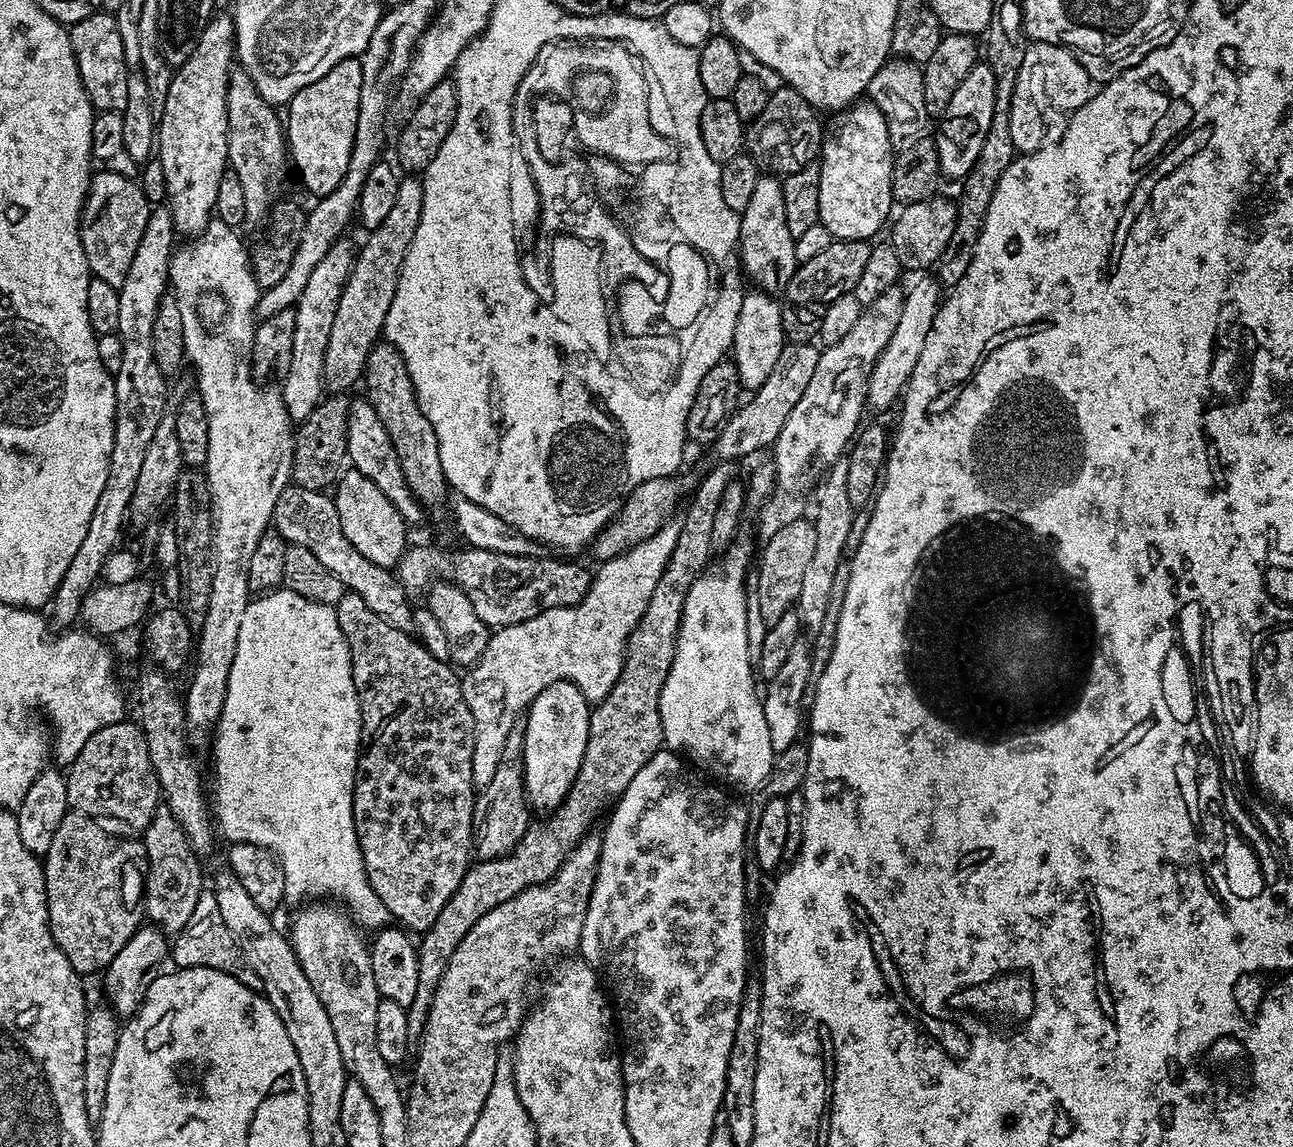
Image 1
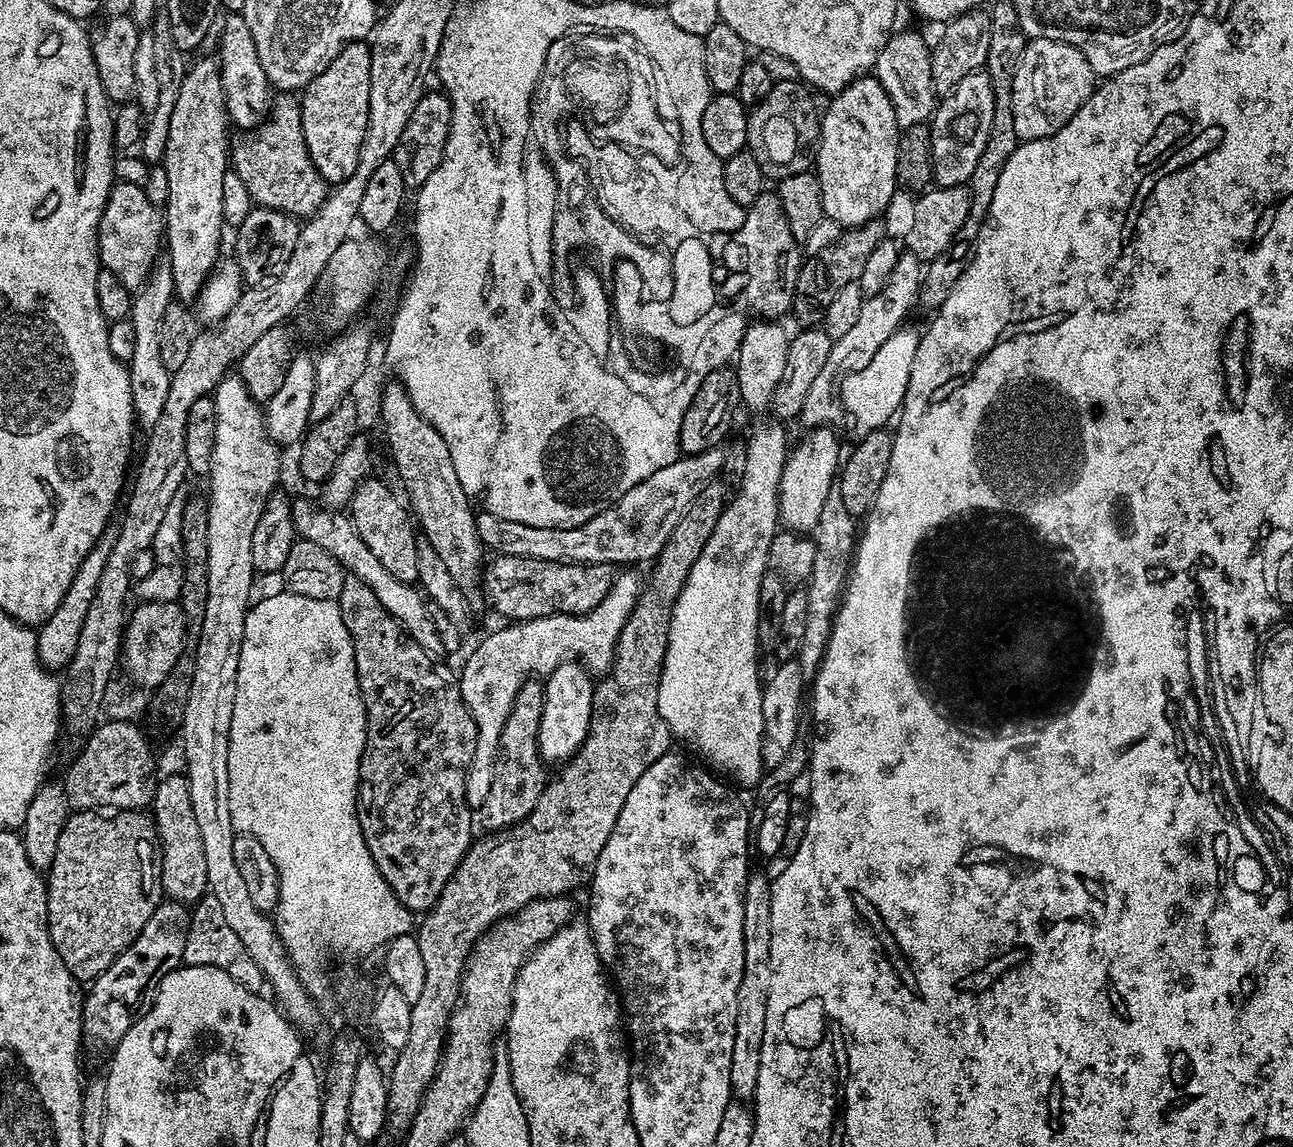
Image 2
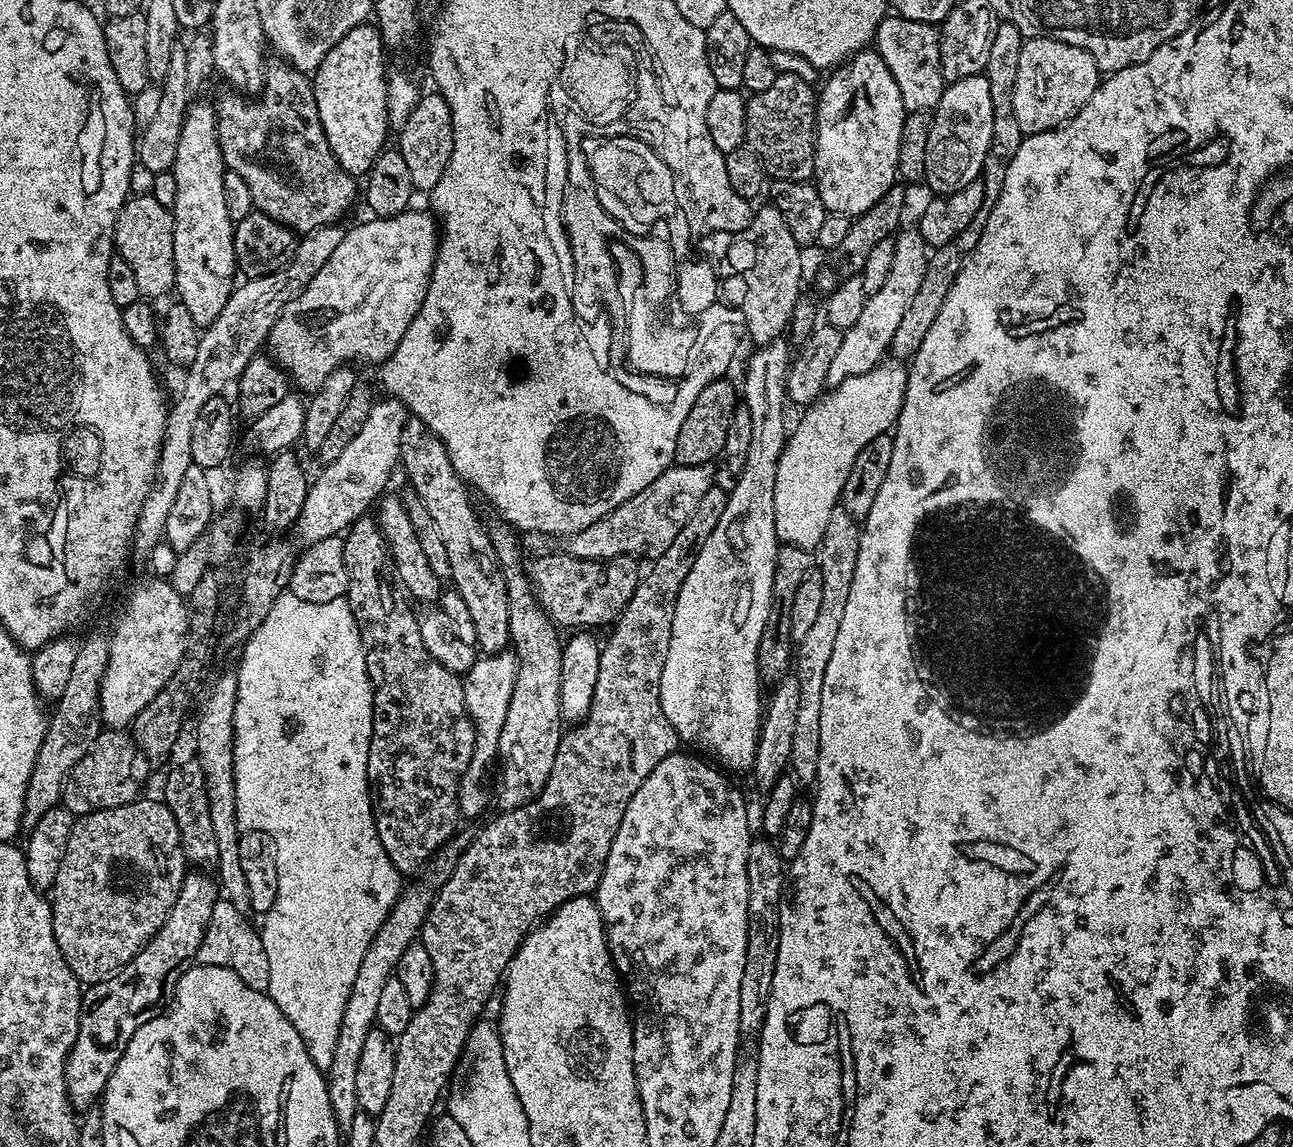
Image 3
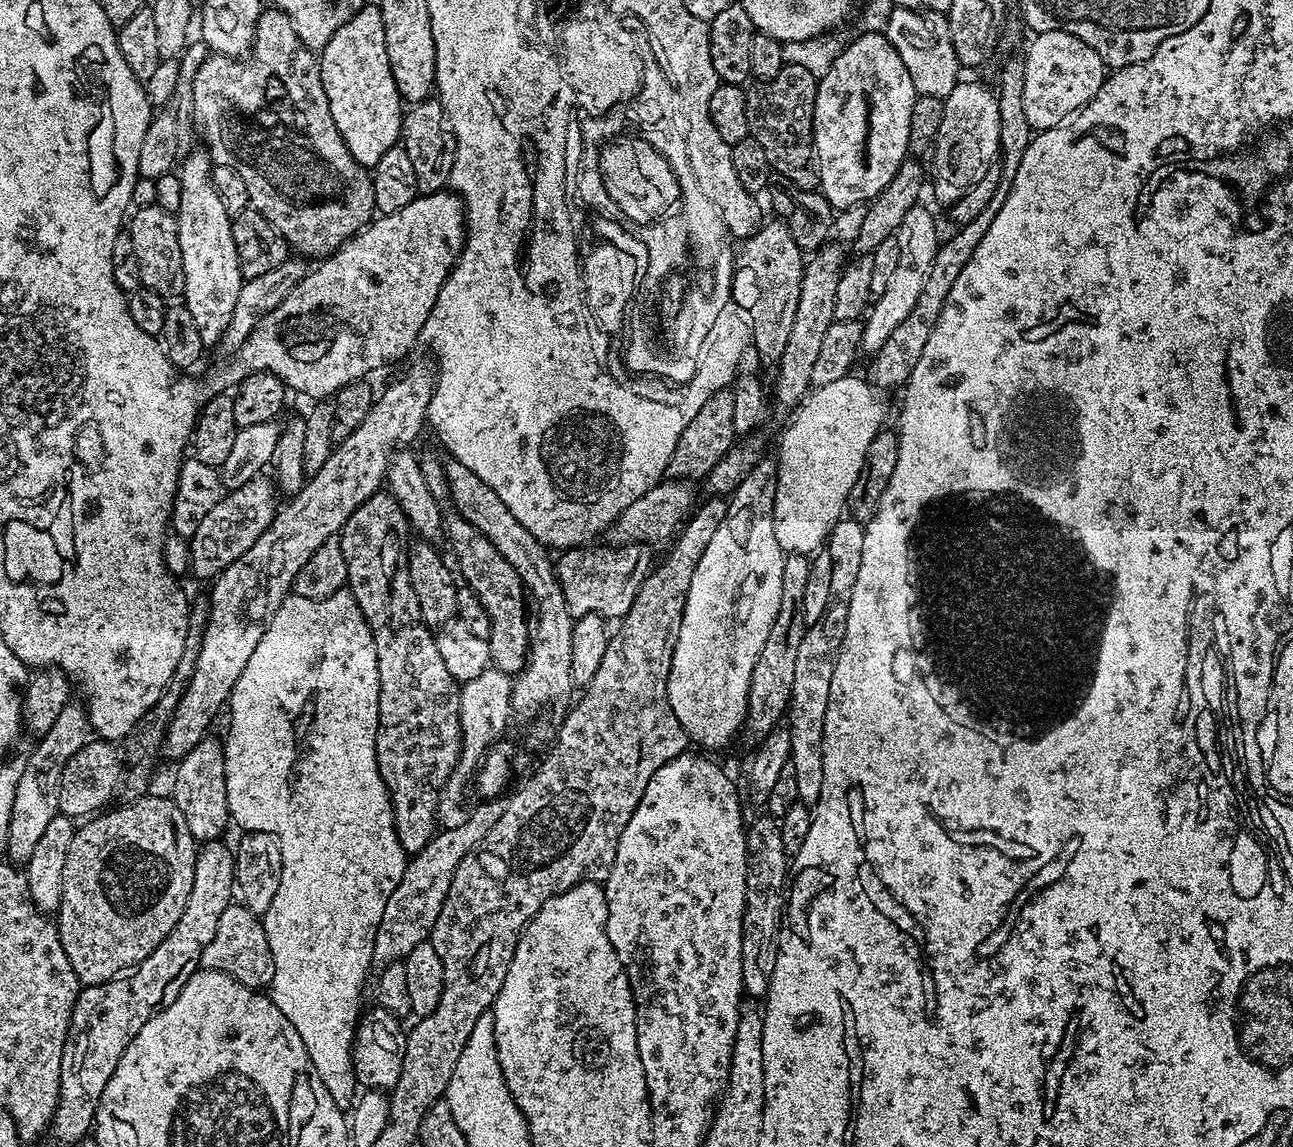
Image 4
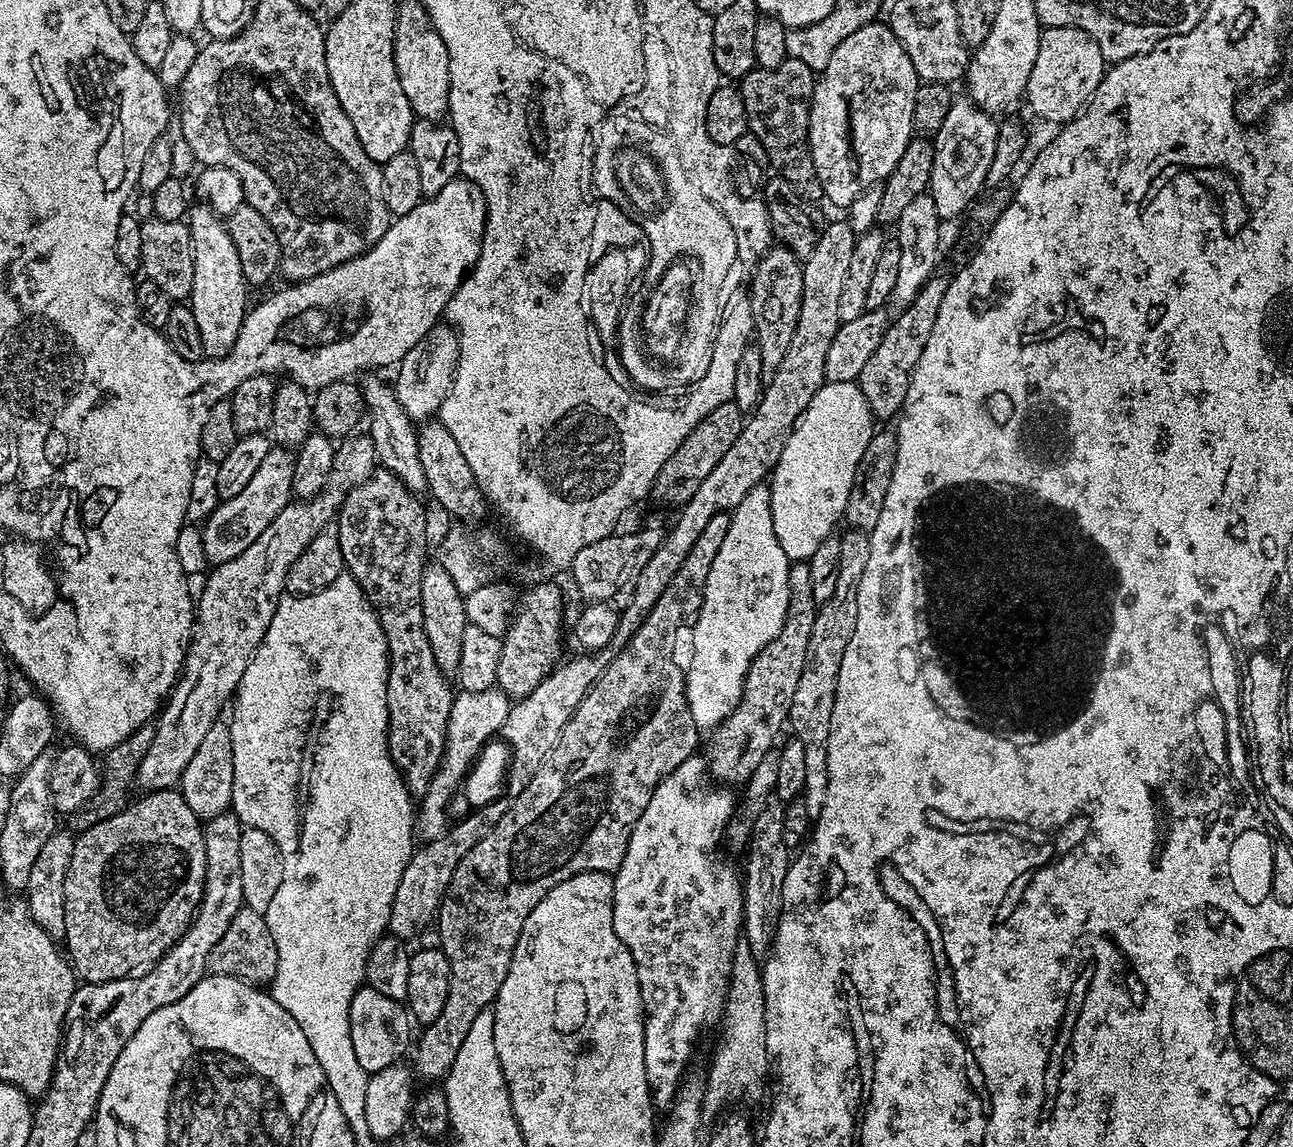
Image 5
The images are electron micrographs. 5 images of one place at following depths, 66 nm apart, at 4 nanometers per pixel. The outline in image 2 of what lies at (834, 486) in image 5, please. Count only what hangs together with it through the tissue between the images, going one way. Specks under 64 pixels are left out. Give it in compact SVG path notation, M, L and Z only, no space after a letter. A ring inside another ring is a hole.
M900 329L882 344L878 353L870 360L870 366L843 377L838 384L838 400L850 414L859 435L887 427L903 407L906 390L909 386L910 370L914 355L917 354L916 341L906 330ZM818 426L811 429L812 432L806 435L796 447L789 451L789 456L784 463L782 478L780 479L780 519L787 531L810 534L820 524L822 508L826 498L833 491L836 475L842 464L842 452L840 456L840 444L835 434L828 429L828 426Z

